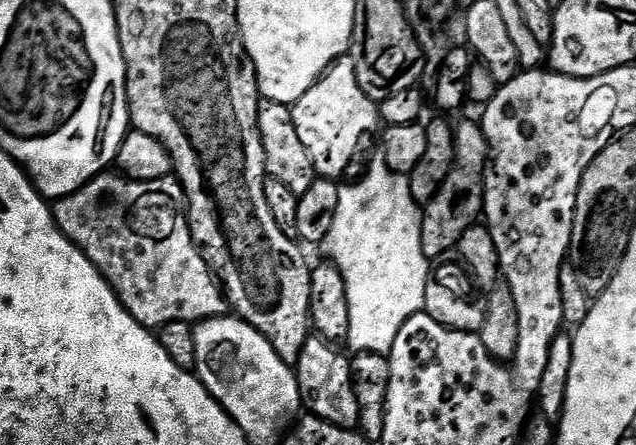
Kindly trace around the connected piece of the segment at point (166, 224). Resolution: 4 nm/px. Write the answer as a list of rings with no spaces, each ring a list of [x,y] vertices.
[[[104,172],[100,174],[99,177],[93,179],[92,182],[86,182],[77,192],[60,198],[54,203],[53,213],[55,222],[59,226],[59,231],[61,231],[101,272],[101,276],[111,285],[111,289],[114,290],[116,296],[119,297],[119,303],[130,312],[133,316],[133,320],[137,320],[140,324],[146,326],[148,330],[155,332],[158,331],[160,326],[173,324],[174,322],[198,324],[207,318],[217,318],[226,315],[229,310],[227,299],[219,283],[215,281],[215,276],[212,274],[211,269],[208,268],[207,261],[203,259],[199,247],[196,246],[195,241],[191,239],[191,223],[188,222],[185,213],[185,195],[183,187],[179,185],[179,179],[174,176],[168,176],[161,180],[153,180],[152,182],[133,182],[126,176],[111,173],[112,172]]]

